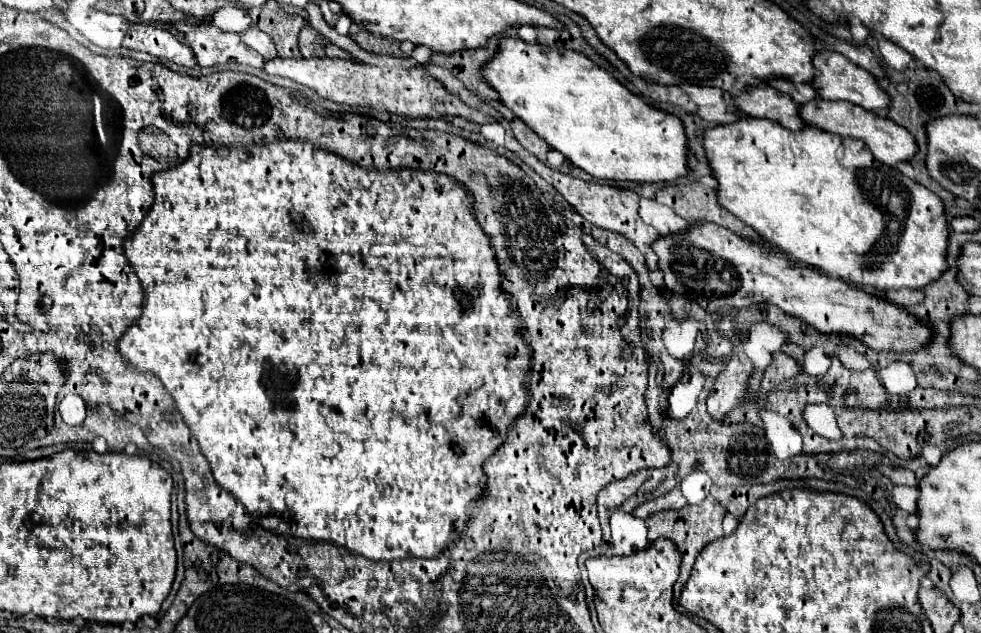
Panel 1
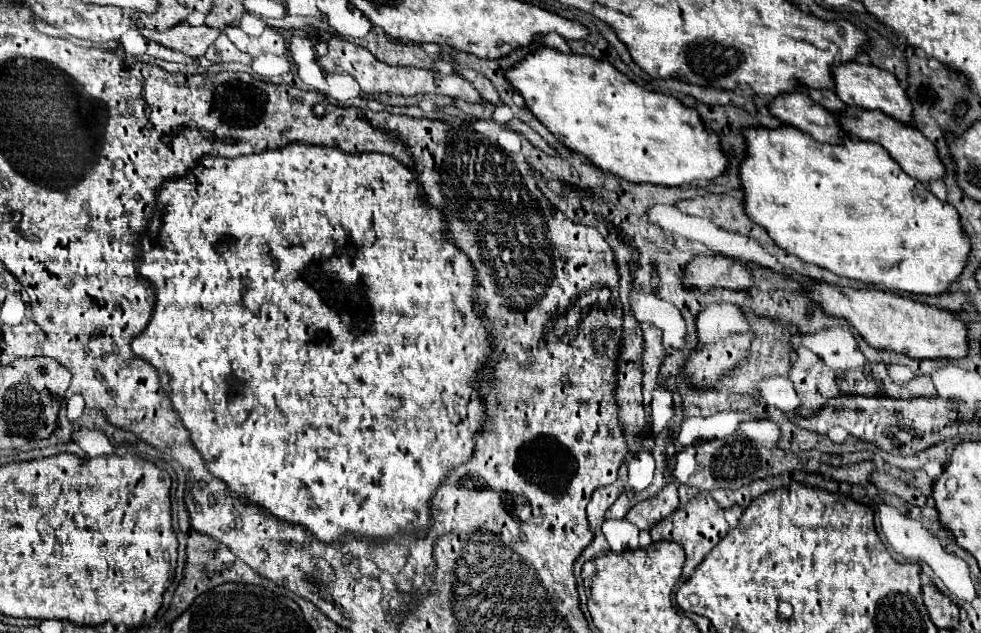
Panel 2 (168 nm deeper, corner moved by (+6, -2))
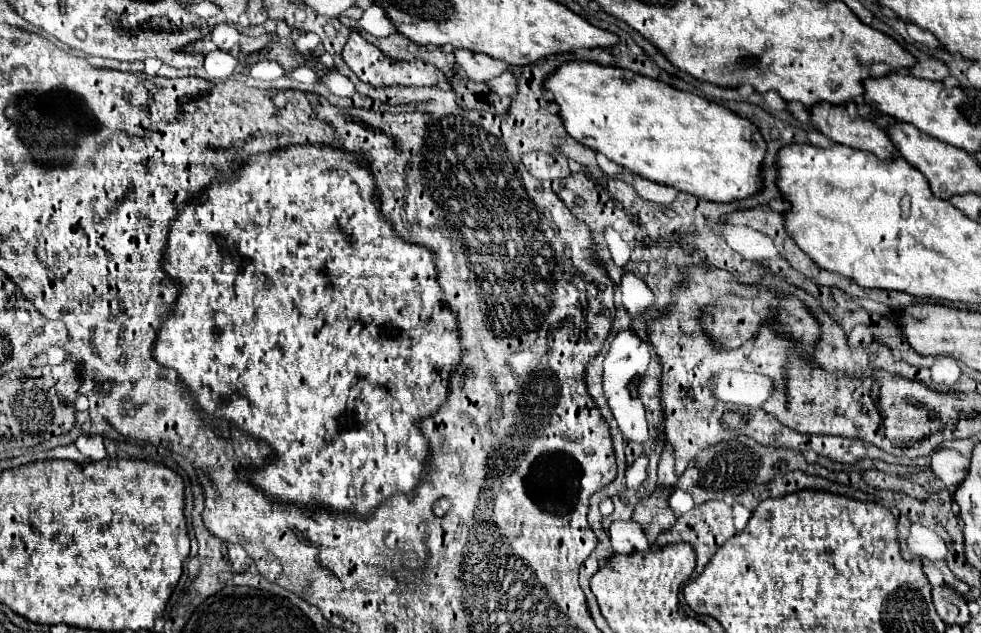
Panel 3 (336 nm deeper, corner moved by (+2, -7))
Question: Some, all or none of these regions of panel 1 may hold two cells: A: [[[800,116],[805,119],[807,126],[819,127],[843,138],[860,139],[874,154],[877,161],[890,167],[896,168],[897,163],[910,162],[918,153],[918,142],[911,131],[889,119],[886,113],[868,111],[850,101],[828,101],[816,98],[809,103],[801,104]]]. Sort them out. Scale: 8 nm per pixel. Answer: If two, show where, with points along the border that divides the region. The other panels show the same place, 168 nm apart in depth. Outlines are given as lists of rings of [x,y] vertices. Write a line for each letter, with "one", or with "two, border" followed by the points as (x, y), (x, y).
A: one

